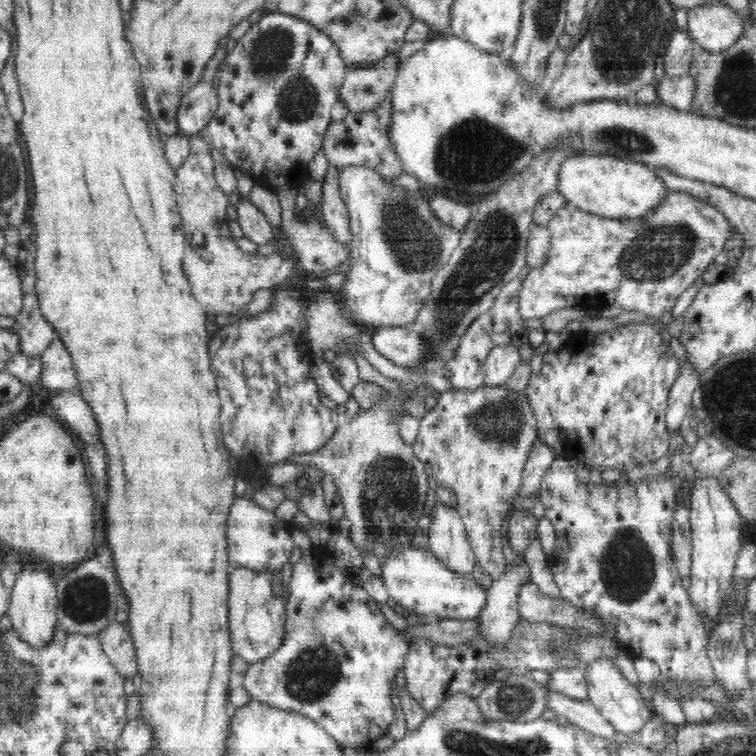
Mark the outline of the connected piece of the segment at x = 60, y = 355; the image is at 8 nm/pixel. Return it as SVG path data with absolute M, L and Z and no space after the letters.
M60 339L52 340L46 350L41 352L39 359L42 362L40 386L48 388L51 392L78 389L72 357Z

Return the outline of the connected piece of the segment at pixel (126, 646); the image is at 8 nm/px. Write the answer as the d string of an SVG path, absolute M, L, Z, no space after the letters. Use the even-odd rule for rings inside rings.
M118 621L109 622L97 635L104 652L124 680L138 674L134 643L124 625Z

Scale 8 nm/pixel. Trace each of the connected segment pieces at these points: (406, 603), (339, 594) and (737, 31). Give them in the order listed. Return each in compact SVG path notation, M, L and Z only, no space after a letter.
M398 548L381 562L381 579L389 596L406 612L450 620L474 620L487 604L487 592L472 574L456 573L429 550Z
M310 554L299 555L290 564L285 580L287 618L283 643L268 658L249 663L243 686L252 699L314 719L341 749L351 746L358 752L370 748L373 740L388 734L394 712L390 684L396 670L403 669L409 642L386 621L380 605L366 589L352 583L351 576L335 565L331 572L320 570L324 570L322 564L314 562Z
M720 3L696 6L688 17L687 32L694 44L712 53L731 48L745 30L745 20L739 13Z

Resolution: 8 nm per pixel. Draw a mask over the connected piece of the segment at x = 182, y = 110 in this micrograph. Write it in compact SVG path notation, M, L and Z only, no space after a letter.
M200 81L188 89L180 99L176 122L181 135L199 135L214 118L218 99L211 82Z

